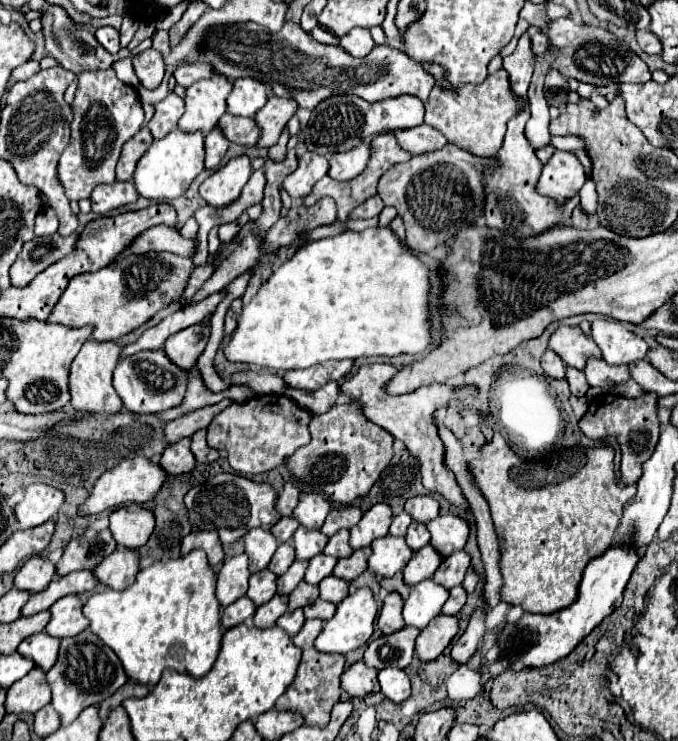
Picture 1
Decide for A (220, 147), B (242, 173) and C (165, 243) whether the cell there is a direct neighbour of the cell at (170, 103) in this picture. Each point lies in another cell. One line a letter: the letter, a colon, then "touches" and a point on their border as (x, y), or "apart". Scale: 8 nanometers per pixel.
A: apart
B: apart
C: apart

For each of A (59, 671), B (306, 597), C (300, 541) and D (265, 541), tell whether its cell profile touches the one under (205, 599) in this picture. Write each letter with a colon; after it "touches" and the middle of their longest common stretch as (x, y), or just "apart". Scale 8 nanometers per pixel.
A: touches (111, 649)
B: apart
C: apart
D: apart

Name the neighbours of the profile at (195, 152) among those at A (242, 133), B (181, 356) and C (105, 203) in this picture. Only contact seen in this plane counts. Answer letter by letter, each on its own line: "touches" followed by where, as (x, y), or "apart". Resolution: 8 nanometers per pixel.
A: apart
B: apart
C: touches (134, 188)

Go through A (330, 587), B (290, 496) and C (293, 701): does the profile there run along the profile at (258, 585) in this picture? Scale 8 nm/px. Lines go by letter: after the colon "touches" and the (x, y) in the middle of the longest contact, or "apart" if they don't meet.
A: apart
B: apart
C: apart

